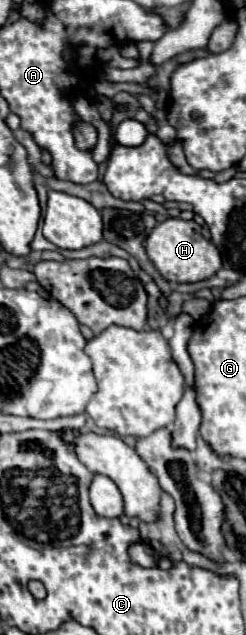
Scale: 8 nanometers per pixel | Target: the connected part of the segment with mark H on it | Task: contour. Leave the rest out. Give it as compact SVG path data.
M167 218L159 222L145 242L149 260L159 274L169 282L199 282L211 278L221 268L221 254L217 246L201 234L201 226L193 220Z

